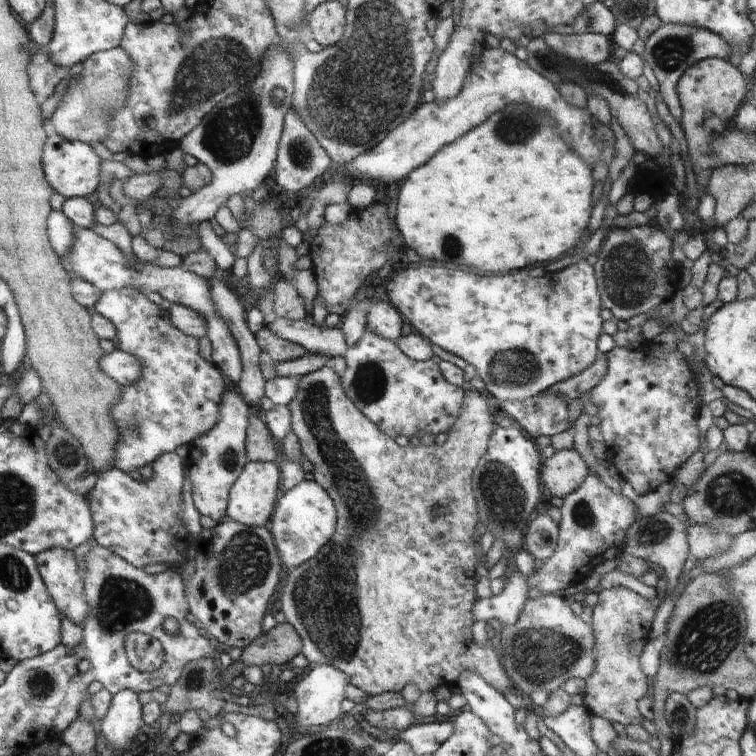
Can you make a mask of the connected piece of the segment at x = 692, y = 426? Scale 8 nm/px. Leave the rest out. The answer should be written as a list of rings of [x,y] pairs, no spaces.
[[[646,342],[638,350],[614,347],[603,357],[606,358],[606,370],[602,380],[598,380],[598,384],[588,392],[590,401],[599,409],[603,442],[614,452],[612,464],[618,468],[621,478],[630,482],[634,492],[643,495],[653,491],[660,482],[666,482],[678,466],[682,466],[698,450],[698,428],[694,418],[698,418],[700,408],[696,386],[699,382],[692,378],[692,372],[684,364],[678,349],[670,353],[659,348],[652,349]]]

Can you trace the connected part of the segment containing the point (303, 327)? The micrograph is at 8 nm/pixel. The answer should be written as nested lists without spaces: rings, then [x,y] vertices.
[[[278,317],[272,324],[265,324],[265,327],[270,332],[303,346],[311,355],[333,359],[335,356],[346,354],[347,344],[340,327],[330,328],[311,320],[293,321],[282,317]]]

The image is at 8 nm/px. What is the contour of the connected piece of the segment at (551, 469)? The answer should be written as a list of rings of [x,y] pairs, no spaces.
[[[575,449],[556,451],[545,460],[542,480],[552,496],[572,495],[588,476],[588,468]]]

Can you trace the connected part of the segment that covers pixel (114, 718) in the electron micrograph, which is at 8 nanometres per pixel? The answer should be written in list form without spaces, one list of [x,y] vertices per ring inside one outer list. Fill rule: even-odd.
[[[129,690],[114,695],[108,716],[98,726],[110,744],[116,744],[118,750],[124,752],[132,748],[145,723],[145,706],[138,693]]]

